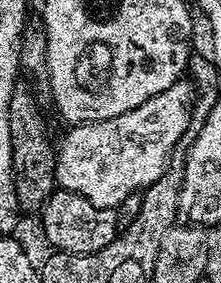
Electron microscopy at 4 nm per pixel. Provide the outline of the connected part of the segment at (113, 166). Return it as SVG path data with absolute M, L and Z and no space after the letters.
M180 79L141 103L141 107L125 111L125 115L72 124L63 142L57 145L56 186L81 195L102 209L116 210L123 199L147 189L167 170L171 152L180 144L187 125L192 124L192 108L193 86L190 80Z

